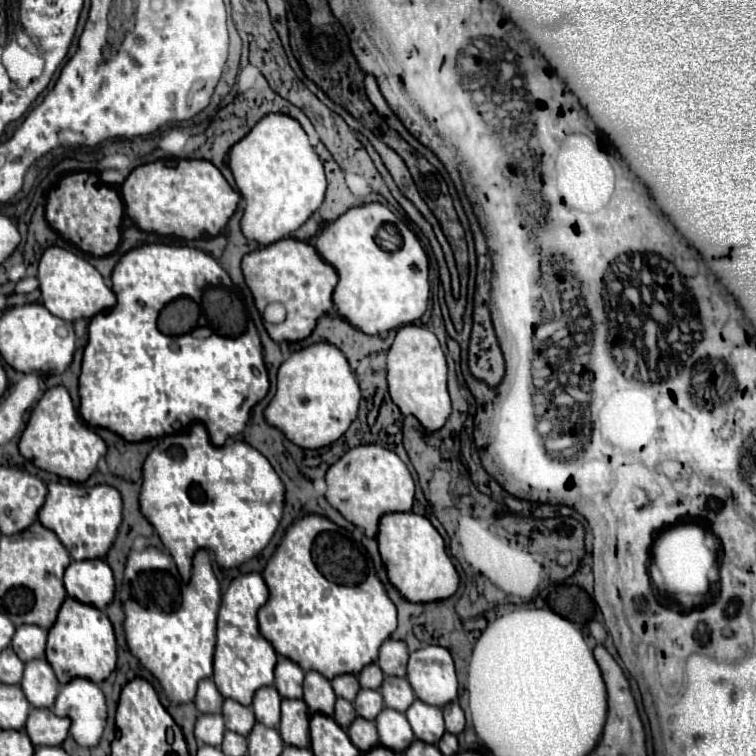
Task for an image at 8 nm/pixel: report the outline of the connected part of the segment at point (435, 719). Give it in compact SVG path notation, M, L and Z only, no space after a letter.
M414 699L414 703L406 711L406 719L410 721L412 731L420 741L434 745L444 735L444 719L440 707L426 705L424 701Z

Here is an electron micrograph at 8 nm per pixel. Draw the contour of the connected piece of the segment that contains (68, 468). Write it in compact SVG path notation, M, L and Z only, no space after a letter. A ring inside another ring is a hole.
M58 385L50 387L32 409L28 425L20 437L20 453L44 471L82 483L96 471L98 459L106 455L106 443L78 419L68 391Z

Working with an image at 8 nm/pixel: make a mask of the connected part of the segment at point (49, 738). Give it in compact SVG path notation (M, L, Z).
M32 709L26 721L26 735L36 747L62 745L70 729L70 721L56 717L50 709Z

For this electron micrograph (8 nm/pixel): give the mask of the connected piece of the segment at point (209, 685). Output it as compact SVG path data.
M202 679L198 683L198 693L196 693L198 711L200 713L222 713L222 703L224 703L224 697L218 693L214 681Z

